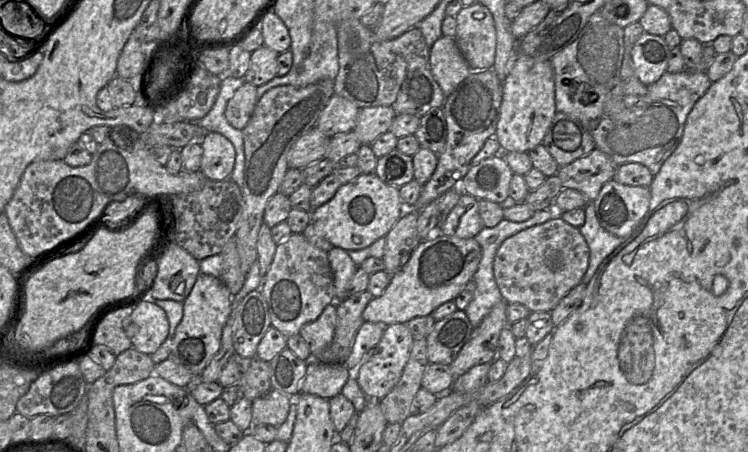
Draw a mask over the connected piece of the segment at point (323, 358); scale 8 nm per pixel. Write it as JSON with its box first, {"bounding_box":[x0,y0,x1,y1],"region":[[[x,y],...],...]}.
{"bounding_box":[312,291,373,364],"region":[[[368,291],[350,295],[336,307],[337,319],[332,341],[320,352],[312,353],[312,361],[325,364],[344,364],[355,336],[363,323],[362,314],[373,295]]]}

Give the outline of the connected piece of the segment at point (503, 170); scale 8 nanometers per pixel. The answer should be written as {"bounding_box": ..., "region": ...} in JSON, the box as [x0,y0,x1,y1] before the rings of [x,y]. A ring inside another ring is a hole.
{"bounding_box":[457,153,513,204],"region":[[[500,153],[471,166],[457,188],[478,200],[501,204],[509,196],[513,174]]]}

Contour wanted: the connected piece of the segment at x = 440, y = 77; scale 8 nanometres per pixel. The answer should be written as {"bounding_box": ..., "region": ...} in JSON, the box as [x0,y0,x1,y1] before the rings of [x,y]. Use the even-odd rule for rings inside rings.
{"bounding_box":[429,35,472,97],"region":[[[443,35],[430,49],[429,68],[446,97],[472,72],[455,39]]]}

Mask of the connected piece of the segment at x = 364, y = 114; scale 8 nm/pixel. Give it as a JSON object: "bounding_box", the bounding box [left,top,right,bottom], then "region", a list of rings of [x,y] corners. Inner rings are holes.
{"bounding_box":[353,106,396,145],"region":[[[391,106],[359,108],[353,131],[362,145],[371,145],[376,138],[389,131],[396,116]]]}

